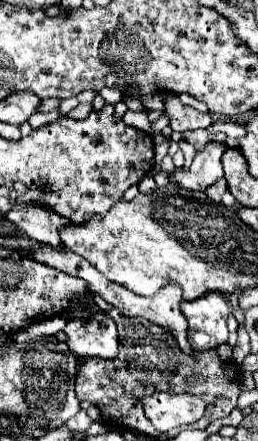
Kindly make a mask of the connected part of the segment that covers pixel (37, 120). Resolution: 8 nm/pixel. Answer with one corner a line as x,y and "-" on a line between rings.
53,110
53,112
47,112
47,114
33,114
33,116
29,118
29,124
31,124
31,128
35,130
35,128
39,128
39,126
43,126
43,124
49,124
49,122
53,122
53,120
59,120
59,118
61,118
59,112

